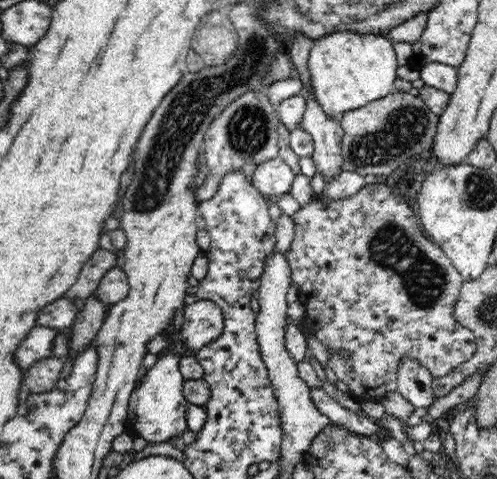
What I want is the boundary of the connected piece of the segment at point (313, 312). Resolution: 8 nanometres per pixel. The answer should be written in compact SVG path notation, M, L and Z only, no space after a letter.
M383 182L375 184L365 184L360 190L344 200L328 200L327 198L318 197L316 200L302 206L294 216L294 232L291 252L286 255L288 265L290 266L291 277L296 279L299 285L300 301L306 306L307 312L303 319L303 329L310 332L324 345L332 351L332 358L328 365L336 373L337 379L344 381L354 398L364 401L381 400L384 393L397 390L398 372L400 362L407 358L418 362L430 375L432 379L444 377L452 373L459 364L466 362L472 358L476 352L476 340L474 333L456 321L454 310L462 292L462 286L465 281L460 272L453 266L448 256L432 241L422 236L422 232L418 229L418 218L414 214L414 210L404 202L404 198L394 194L388 186Z

